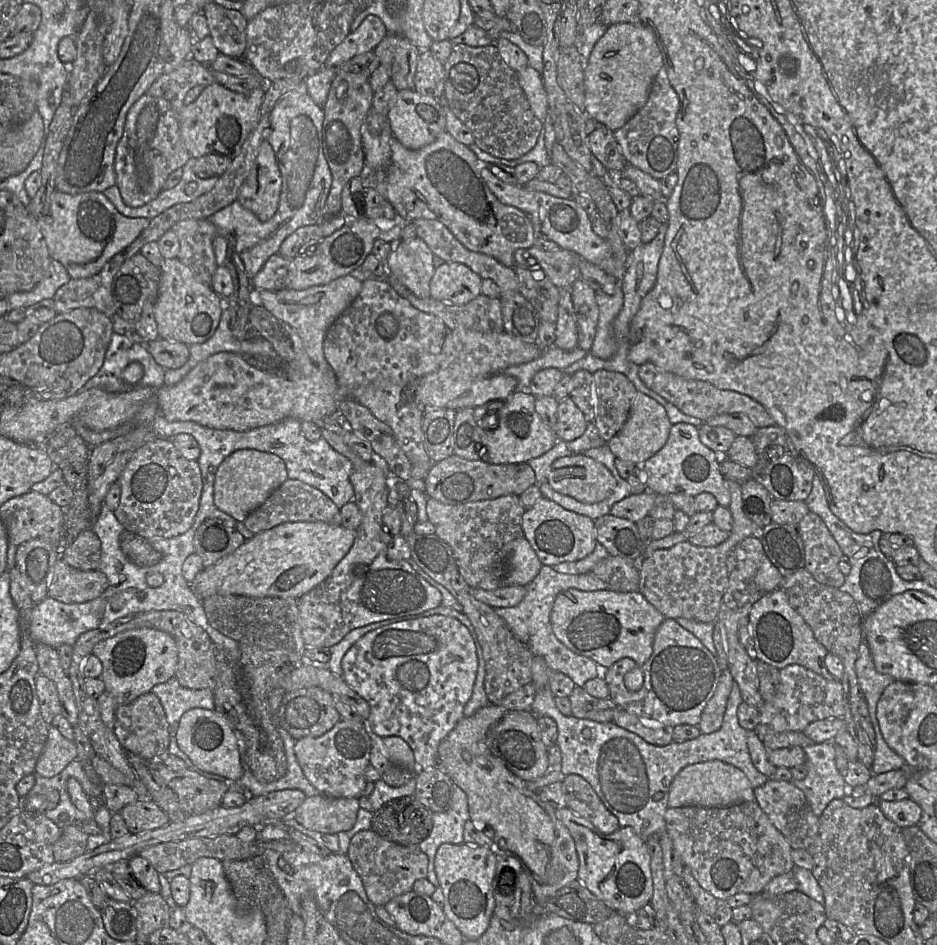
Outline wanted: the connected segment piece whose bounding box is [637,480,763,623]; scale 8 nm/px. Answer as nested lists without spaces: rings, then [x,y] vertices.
[[[726,480],[730,492],[729,510],[733,517],[733,528],[728,538],[715,547],[695,546],[687,540],[668,549],[656,550],[651,556],[640,560],[639,590],[644,598],[666,619],[685,618],[703,623],[714,623],[722,598],[728,586],[729,573],[726,560],[734,548],[747,537],[760,538],[760,528],[744,513],[742,484]]]

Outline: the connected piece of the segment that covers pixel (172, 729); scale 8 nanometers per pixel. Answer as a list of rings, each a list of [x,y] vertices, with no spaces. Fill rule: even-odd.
[[[176,677],[154,686],[151,692],[159,699],[164,709],[169,724],[170,739],[175,737],[180,719],[186,712],[196,708],[215,709],[212,690],[184,688]]]

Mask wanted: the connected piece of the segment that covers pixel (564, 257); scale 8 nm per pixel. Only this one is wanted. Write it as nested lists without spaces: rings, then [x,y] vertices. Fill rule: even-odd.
[[[532,246],[517,249],[514,259],[524,269],[542,270],[545,277],[559,289],[570,289],[580,279],[579,261],[583,258],[570,250],[543,251]]]

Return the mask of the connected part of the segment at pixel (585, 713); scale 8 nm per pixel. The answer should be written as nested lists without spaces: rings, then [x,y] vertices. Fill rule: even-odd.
[[[576,686],[569,696],[572,715],[578,719],[588,719],[599,723],[612,722],[614,713],[620,709],[609,698],[598,699]]]

